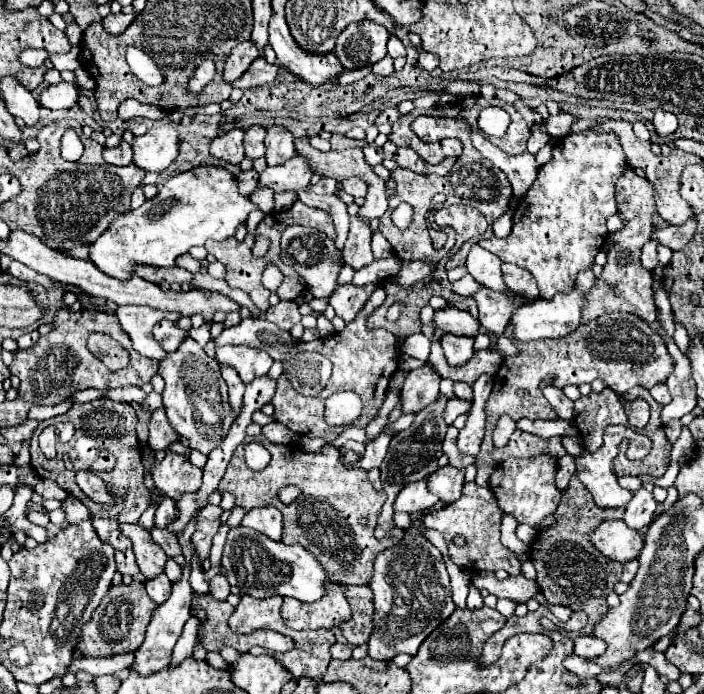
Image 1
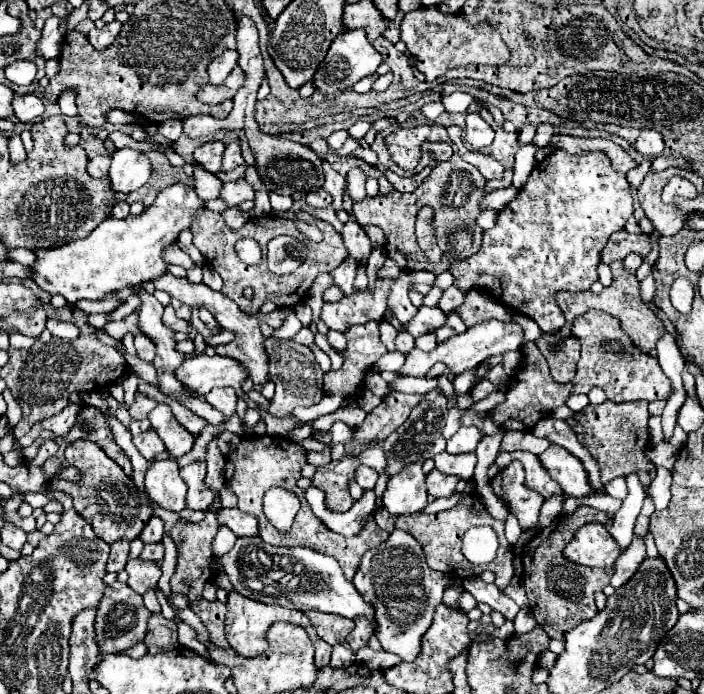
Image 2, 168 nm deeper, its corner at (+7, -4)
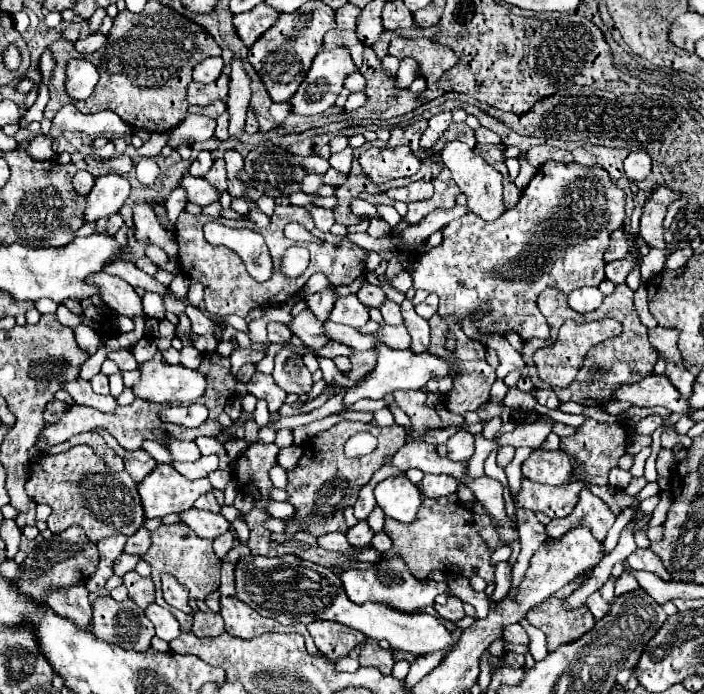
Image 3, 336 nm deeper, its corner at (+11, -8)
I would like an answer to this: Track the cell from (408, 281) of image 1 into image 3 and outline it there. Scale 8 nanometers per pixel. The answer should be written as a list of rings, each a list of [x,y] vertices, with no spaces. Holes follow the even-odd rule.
[[[304,309],[298,317],[288,321],[288,329],[292,335],[296,335],[306,347],[320,349],[328,343],[328,339],[322,333],[322,321],[318,321],[308,309]]]

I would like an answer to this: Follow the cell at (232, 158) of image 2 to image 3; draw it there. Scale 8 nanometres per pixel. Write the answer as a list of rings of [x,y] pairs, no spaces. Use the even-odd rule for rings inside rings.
[[[224,159],[214,161],[212,169],[204,175],[204,179],[206,179],[214,189],[220,189],[220,193],[224,193],[224,191],[226,191],[226,167],[224,167]]]

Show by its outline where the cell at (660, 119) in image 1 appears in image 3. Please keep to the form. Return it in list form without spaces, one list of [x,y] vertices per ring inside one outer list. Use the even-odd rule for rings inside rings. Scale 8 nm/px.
[[[644,151],[630,153],[624,161],[624,171],[626,171],[626,177],[630,183],[644,181],[650,175],[650,155]]]

